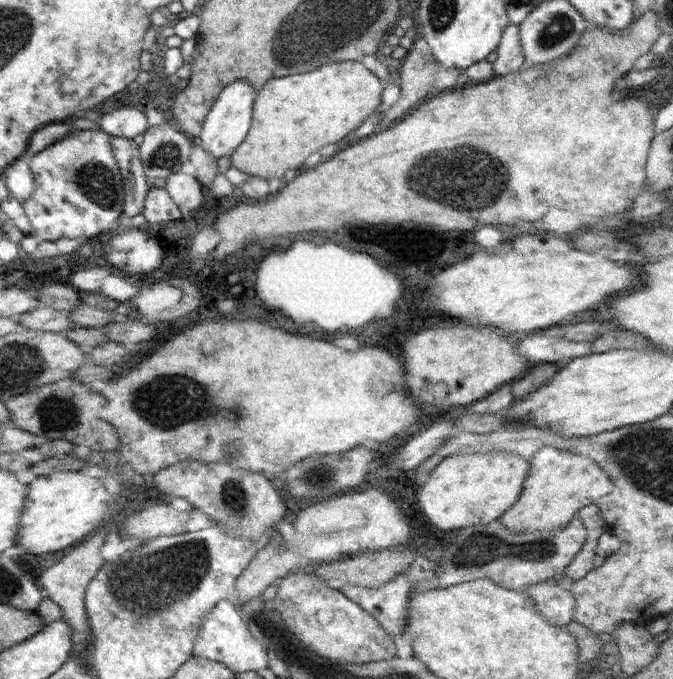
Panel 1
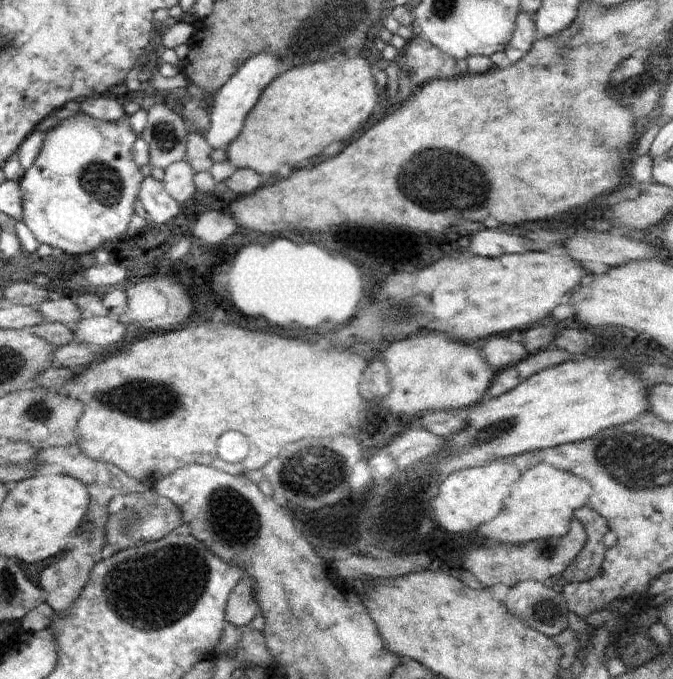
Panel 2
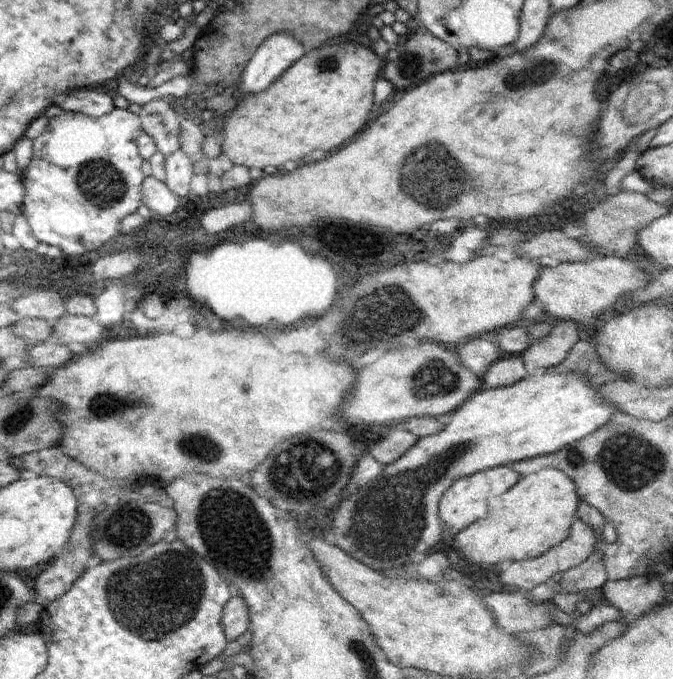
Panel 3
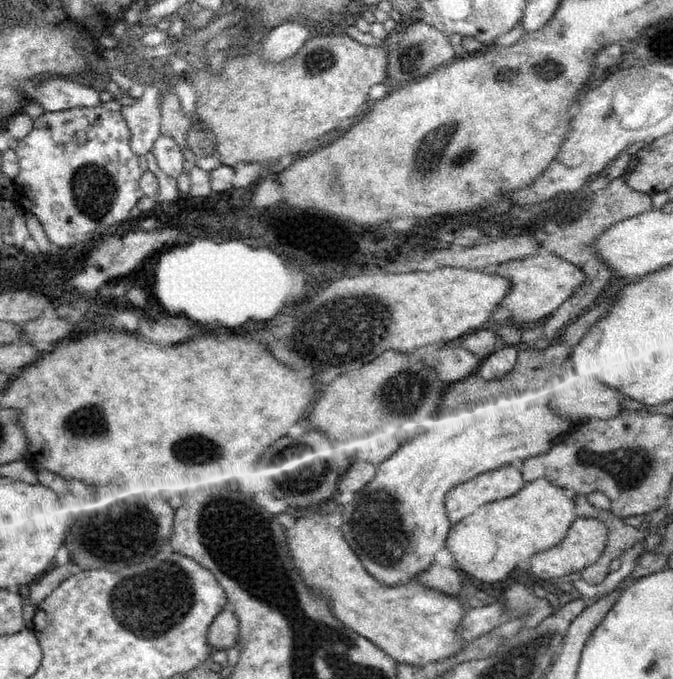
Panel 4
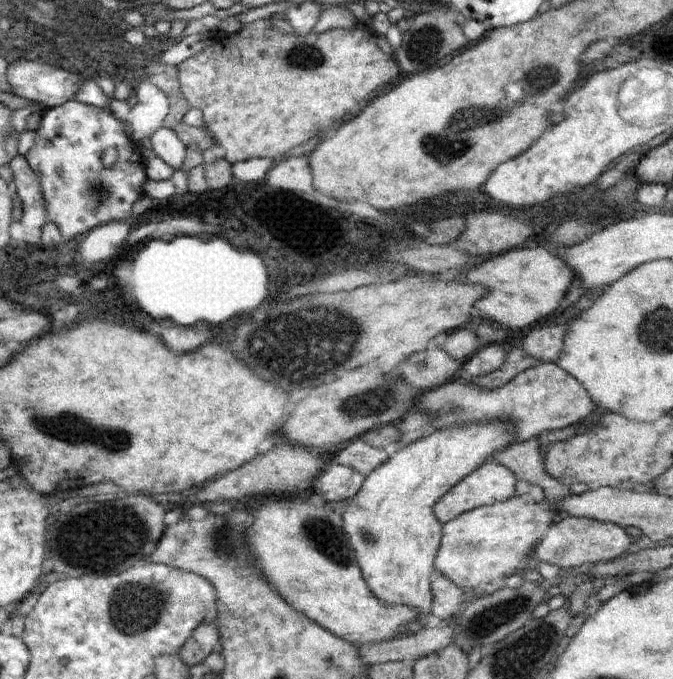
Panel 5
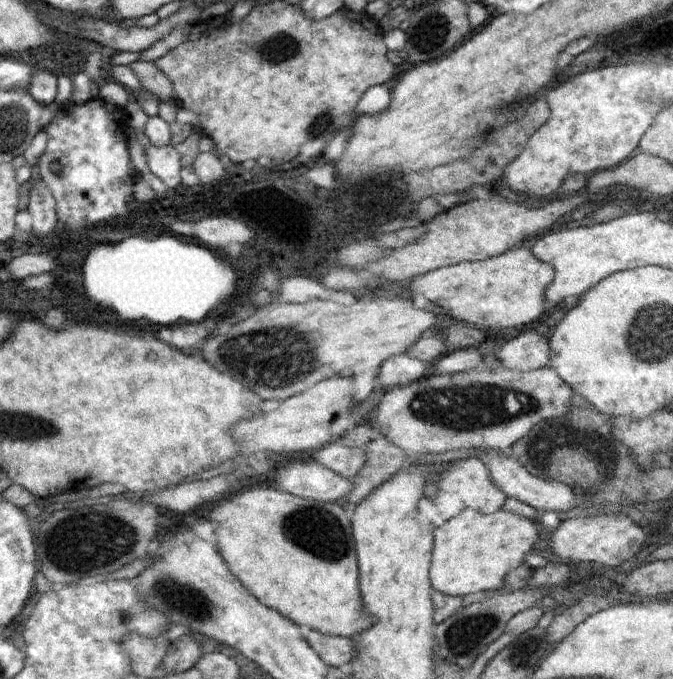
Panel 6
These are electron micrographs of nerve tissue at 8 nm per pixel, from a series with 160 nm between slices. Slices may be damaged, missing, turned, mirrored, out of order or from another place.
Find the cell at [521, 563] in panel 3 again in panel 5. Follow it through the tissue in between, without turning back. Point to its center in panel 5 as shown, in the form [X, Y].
[571, 541]

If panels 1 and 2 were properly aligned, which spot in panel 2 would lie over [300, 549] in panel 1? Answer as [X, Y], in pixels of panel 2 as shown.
[300, 549]

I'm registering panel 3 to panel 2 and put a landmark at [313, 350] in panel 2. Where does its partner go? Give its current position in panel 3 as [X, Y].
[313, 350]

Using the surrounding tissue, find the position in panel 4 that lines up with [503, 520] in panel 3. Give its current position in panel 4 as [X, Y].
[507, 519]

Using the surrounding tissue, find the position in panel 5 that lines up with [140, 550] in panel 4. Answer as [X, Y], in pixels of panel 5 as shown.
[136, 551]

